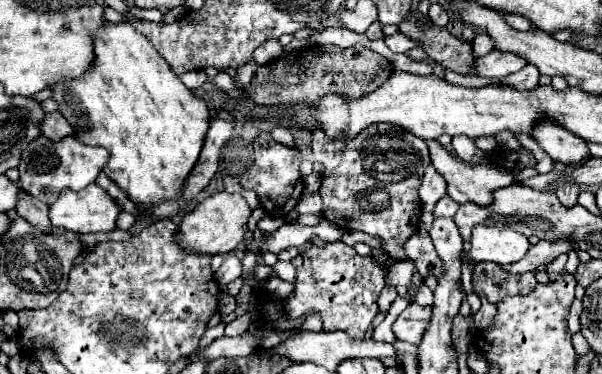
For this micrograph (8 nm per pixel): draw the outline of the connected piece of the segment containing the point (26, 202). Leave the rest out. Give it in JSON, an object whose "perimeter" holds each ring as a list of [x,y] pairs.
{"perimeter":[[[20,191],[20,199],[16,205],[16,213],[22,215],[30,225],[38,227],[44,233],[52,233],[52,223],[50,223],[50,207],[46,203],[40,203],[38,199],[32,199],[30,195],[24,195]]]}

